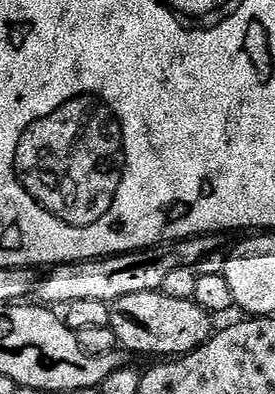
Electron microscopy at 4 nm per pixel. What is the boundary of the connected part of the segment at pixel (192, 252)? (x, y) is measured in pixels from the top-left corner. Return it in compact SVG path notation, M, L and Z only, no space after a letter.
M217 236L187 238L184 242L175 242L155 246L152 250L133 250L129 254L117 254L114 258L98 258L91 262L71 262L50 269L49 274L40 279L35 287L35 298L46 308L78 302L79 300L99 300L112 304L123 296L135 292L160 291L163 280L180 266L196 267L209 254L216 254L222 249L222 239Z

